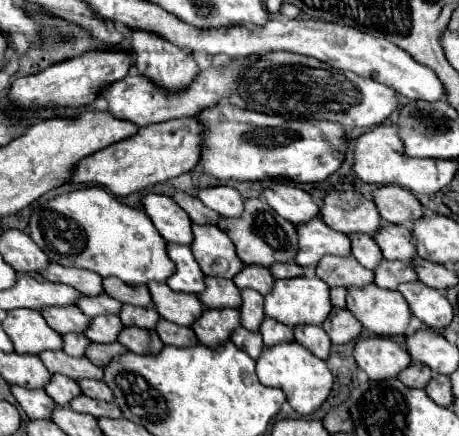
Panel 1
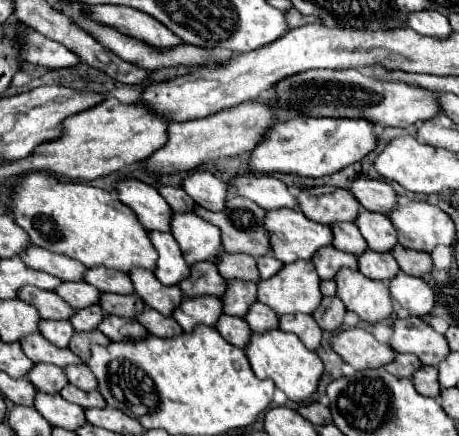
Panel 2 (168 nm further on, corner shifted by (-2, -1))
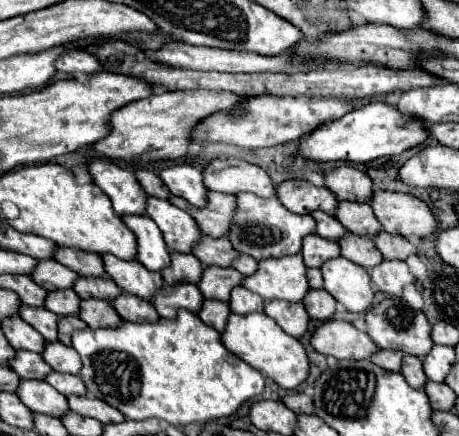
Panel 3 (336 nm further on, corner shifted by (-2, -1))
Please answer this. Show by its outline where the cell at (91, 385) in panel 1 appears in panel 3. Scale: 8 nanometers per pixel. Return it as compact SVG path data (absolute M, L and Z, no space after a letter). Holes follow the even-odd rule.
M46 342L42 358L52 366L56 372L66 372L66 374L80 374L82 370L82 360L78 358L78 352L70 346L62 346L62 342Z

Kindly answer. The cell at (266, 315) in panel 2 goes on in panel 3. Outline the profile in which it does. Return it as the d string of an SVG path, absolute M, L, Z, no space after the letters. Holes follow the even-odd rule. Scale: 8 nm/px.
M236 288L230 296L230 310L234 314L240 314L240 316L246 316L246 314L252 314L252 312L262 312L262 298L246 288Z

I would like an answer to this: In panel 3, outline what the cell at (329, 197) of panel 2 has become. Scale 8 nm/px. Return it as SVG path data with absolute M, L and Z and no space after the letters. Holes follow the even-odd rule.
M288 180L276 188L278 200L296 214L312 214L314 210L322 210L326 214L334 214L338 206L338 198L328 188L318 188L306 180Z

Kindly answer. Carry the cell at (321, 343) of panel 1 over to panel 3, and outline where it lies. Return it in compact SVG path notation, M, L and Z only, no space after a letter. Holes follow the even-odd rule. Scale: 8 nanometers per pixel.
M266 300L264 312L290 336L302 338L308 332L308 314L304 304L300 302L282 302L282 300Z

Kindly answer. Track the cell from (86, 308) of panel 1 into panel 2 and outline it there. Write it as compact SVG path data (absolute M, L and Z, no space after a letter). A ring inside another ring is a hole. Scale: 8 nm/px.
M62 282L54 290L62 300L66 300L72 308L82 308L82 306L92 306L98 302L100 292L94 290L88 282Z

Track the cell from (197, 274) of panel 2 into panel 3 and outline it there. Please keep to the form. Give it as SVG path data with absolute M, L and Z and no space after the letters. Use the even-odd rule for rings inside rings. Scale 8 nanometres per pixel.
M172 254L172 264L162 270L162 278L166 284L198 284L198 278L202 278L202 270L204 268L194 254Z

